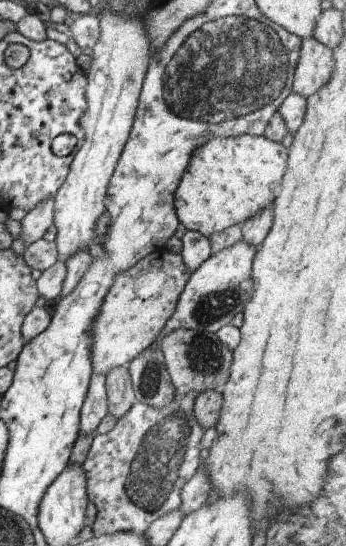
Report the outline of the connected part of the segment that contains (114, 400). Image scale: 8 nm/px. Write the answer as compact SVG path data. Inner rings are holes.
M129 367L112 368L105 377L109 413L117 419L122 418L137 401Z

